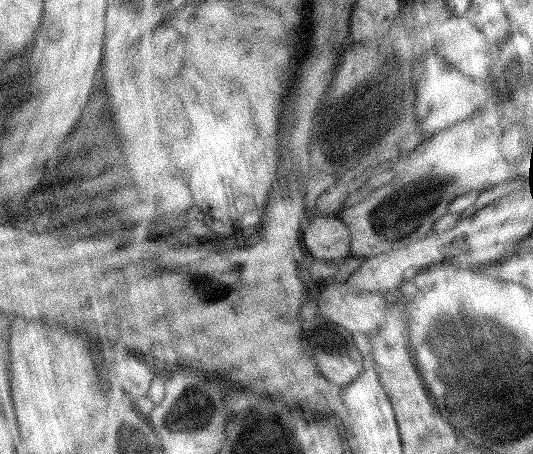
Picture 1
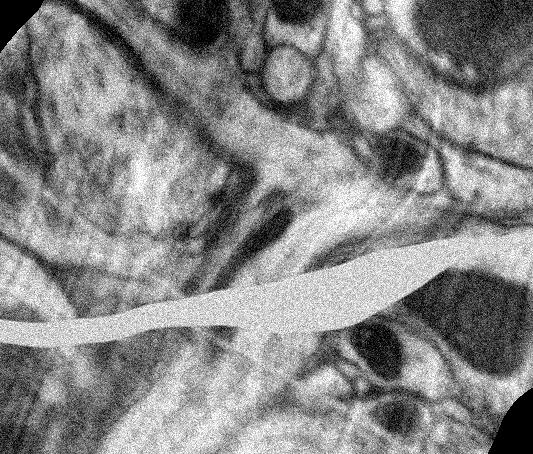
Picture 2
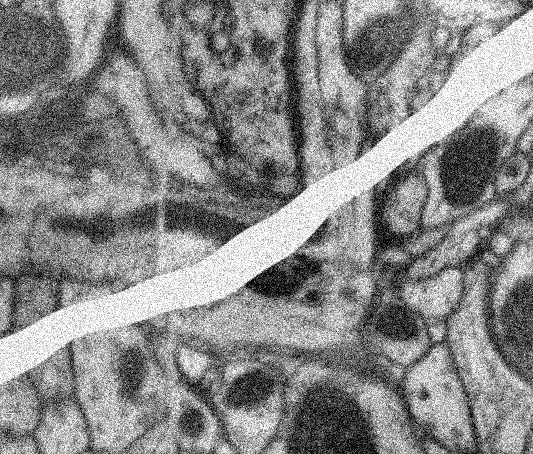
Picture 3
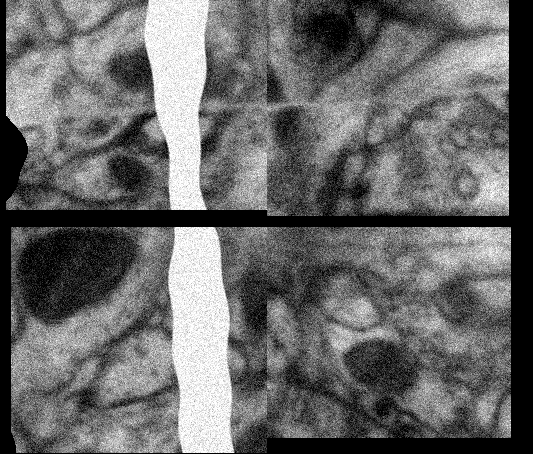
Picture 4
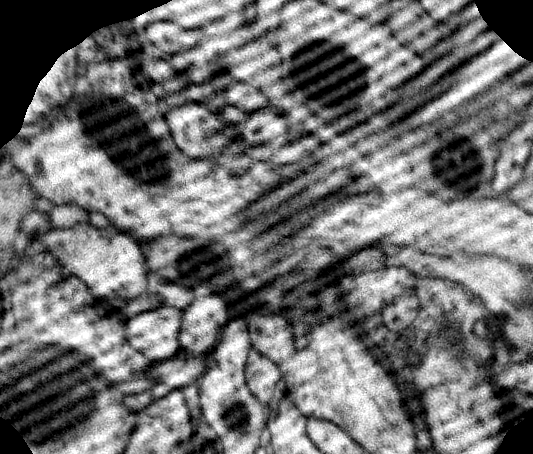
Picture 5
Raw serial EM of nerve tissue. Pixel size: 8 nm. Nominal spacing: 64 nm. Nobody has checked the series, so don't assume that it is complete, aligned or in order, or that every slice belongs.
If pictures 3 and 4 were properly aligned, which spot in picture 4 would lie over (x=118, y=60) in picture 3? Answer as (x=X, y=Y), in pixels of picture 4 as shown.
(x=415, y=41)

